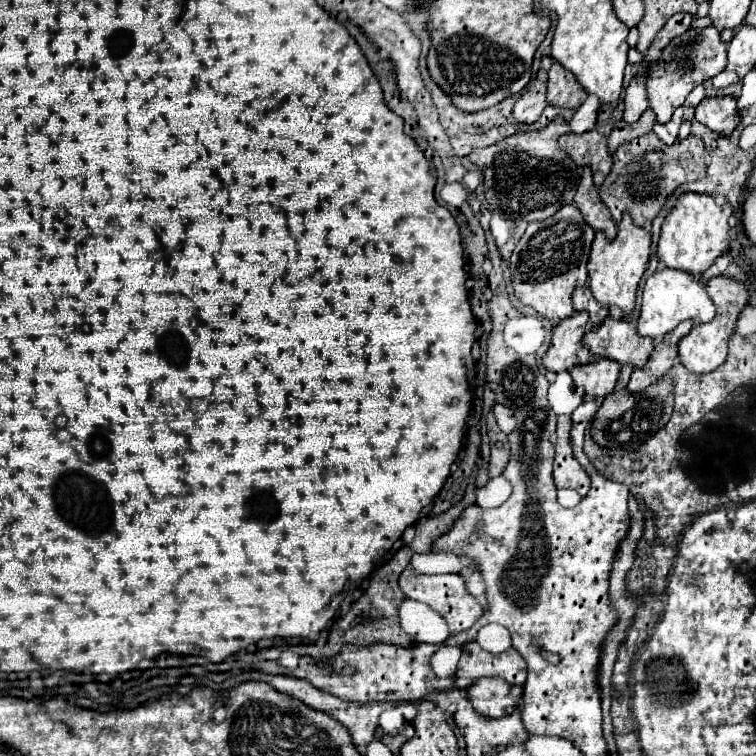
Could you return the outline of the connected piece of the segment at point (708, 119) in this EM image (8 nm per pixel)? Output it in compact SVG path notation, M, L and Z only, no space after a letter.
M705 98L695 108L695 120L699 120L709 130L731 136L731 132L739 124L739 110L735 108L735 98Z

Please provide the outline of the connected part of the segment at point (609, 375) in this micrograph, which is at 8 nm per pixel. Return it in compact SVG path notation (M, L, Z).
M595 358L595 362L589 362L585 366L575 366L571 370L571 376L575 386L581 388L585 396L605 398L615 388L619 368L621 366L617 362L611 362L607 358Z

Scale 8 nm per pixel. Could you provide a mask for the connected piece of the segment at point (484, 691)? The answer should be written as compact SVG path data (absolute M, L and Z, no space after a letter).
M479 678L467 688L467 696L475 712L485 718L501 718L515 710L515 702L509 698L511 686L501 678Z

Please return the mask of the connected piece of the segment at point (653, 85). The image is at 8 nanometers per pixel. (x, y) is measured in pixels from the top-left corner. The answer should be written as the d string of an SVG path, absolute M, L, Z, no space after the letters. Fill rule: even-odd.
M713 26L703 28L701 32L689 28L685 34L673 38L647 72L645 88L649 108L655 112L655 120L667 122L673 116L675 108L679 108L685 102L689 92L695 86L703 84L703 78L711 80L713 76L723 72L725 66L727 66L727 44L721 42L719 30L715 30Z

